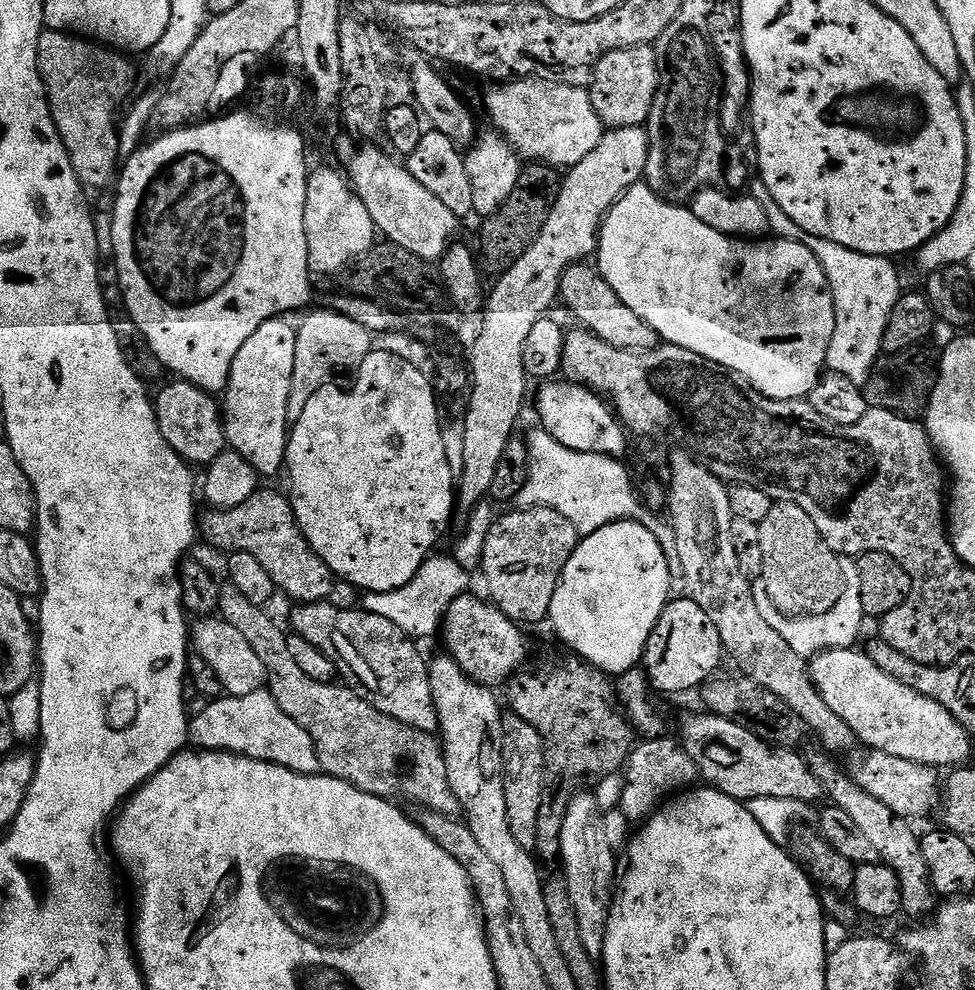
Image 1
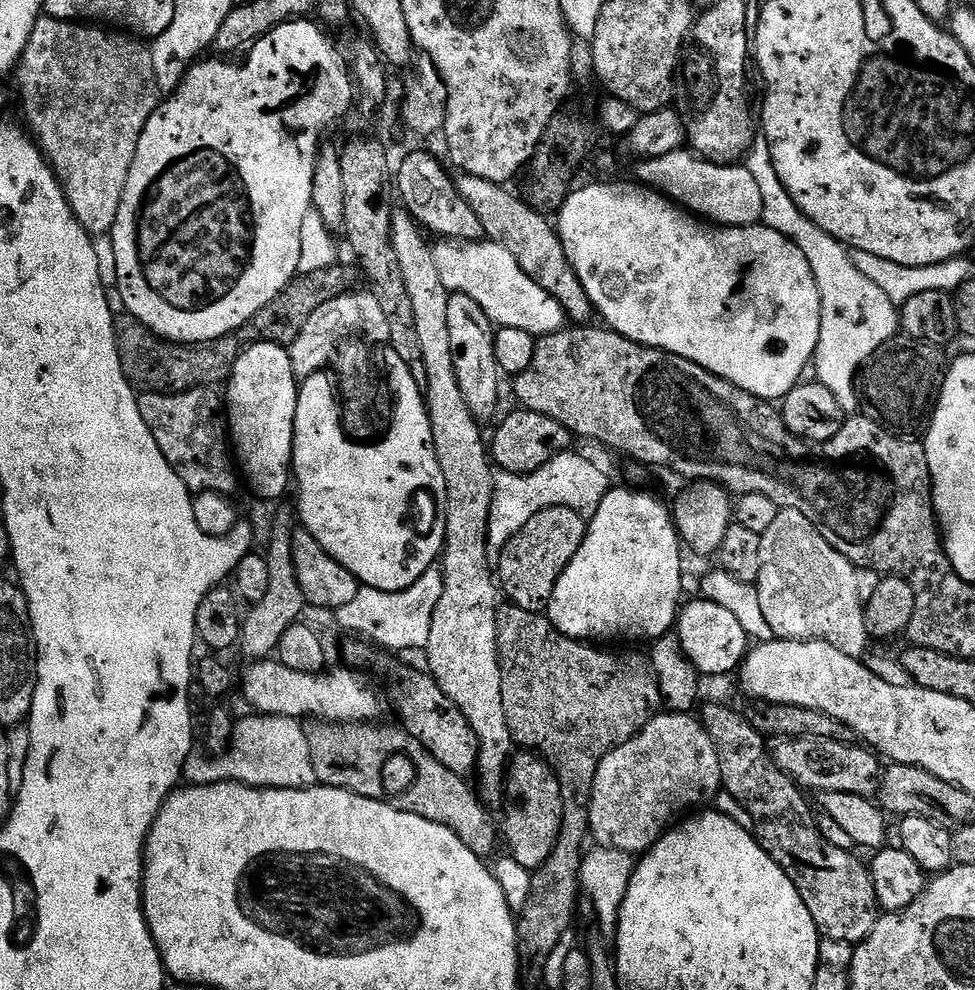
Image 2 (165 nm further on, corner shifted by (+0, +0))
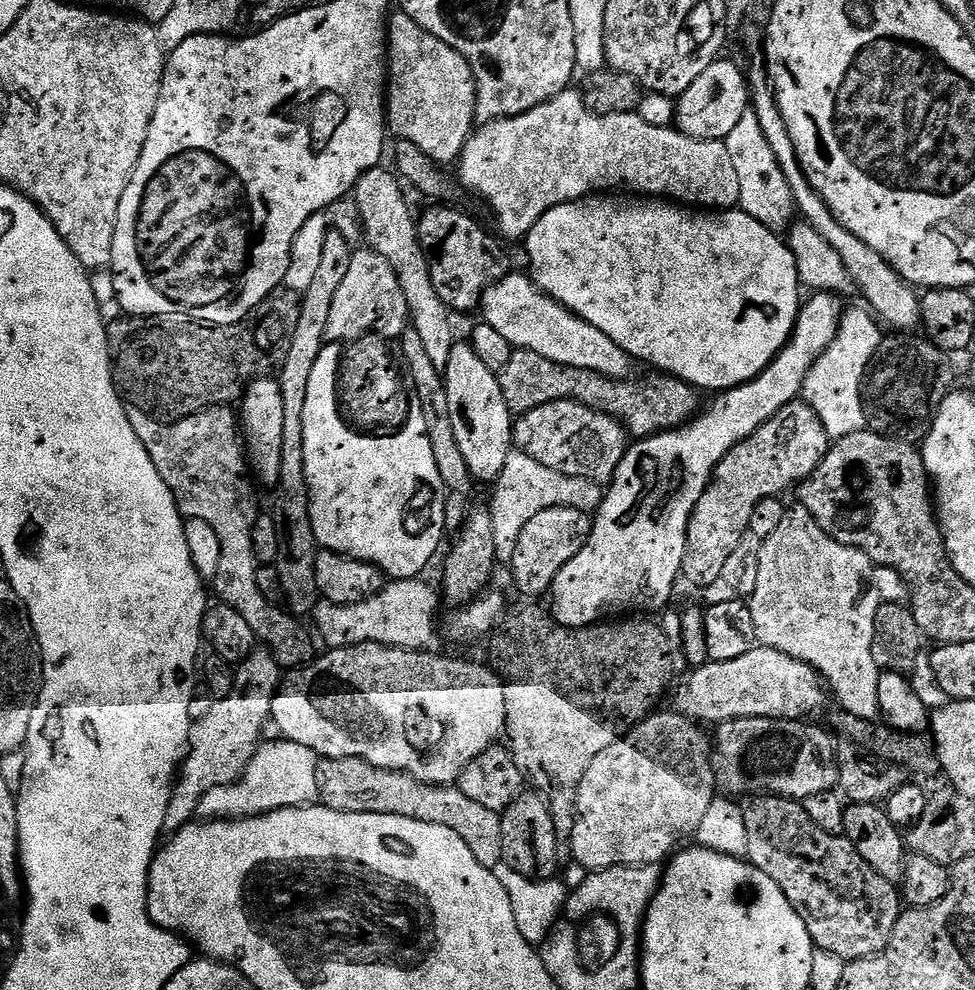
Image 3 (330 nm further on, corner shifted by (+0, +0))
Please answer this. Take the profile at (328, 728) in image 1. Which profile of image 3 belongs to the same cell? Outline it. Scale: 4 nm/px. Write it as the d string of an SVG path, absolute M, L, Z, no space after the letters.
M362 757L321 759L318 770L319 803L325 808L343 812L369 812L370 814L398 814L434 826L453 828L474 850L482 866L495 869L505 859L502 838L501 813L486 810L486 806L466 798L459 787L427 784L405 772L391 772L379 768Z

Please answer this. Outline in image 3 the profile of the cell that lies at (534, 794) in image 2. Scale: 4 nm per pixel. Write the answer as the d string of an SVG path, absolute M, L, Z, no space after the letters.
M528 790L501 815L504 855L524 876L534 880L550 880L560 868L560 840L556 837L553 805L539 791Z

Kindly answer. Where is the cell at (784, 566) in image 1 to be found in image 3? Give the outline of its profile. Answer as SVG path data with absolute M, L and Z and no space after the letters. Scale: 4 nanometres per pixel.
M799 506L793 507L788 513L788 517L782 522L782 526L778 526L778 530L774 530L774 534L763 537L764 545L760 551L760 569L758 570L758 586L754 590L754 594L750 598L750 607L754 614L754 626L756 627L757 641L763 647L774 648L779 652L790 654L794 658L798 658L811 664L821 677L826 681L827 687L834 695L840 699L839 707L845 712L854 714L858 718L866 718L867 720L876 720L881 715L879 702L879 682L882 665L876 661L876 648L878 652L878 623L877 616L880 613L881 598L878 586L874 582L874 574L877 565L873 564L871 557L861 548L852 548L849 544L843 544L836 540L823 528L823 526L815 520L810 514L810 510Z

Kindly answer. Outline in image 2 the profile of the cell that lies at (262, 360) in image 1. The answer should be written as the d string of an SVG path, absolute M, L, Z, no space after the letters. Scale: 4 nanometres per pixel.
M271 340L250 344L234 362L232 374L226 381L226 419L230 429L230 444L234 456L242 465L242 476L248 479L248 488L260 500L276 500L294 480L292 470L292 443L294 442L294 414L298 381L288 348Z

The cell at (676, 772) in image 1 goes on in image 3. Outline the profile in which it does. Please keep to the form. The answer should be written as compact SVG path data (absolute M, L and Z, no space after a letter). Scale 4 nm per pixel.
M675 710L664 711L657 711L636 725L628 735L610 746L610 750L598 754L594 766L586 770L574 805L580 817L572 828L572 856L584 870L667 861L685 843L687 836L695 837L699 833L706 810L710 810L718 798L714 752L709 737L707 740L700 729L703 727Z

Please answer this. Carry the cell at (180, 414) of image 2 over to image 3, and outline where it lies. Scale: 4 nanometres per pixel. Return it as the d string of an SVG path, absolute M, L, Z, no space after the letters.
M217 406L204 408L198 414L190 414L181 420L161 422L153 416L148 416L146 410L129 407L128 417L130 418L130 426L134 426L134 434L138 434L142 446L146 446L154 466L158 466L166 486L171 490L172 497L176 499L181 516L206 518L206 522L210 522L210 526L214 526L214 534L218 534L218 542L222 542L220 574L214 584L217 594L220 595L219 599L234 610L238 610L238 614L242 614L242 618L246 618L250 630L254 630L257 641L262 642L263 647L271 652L273 658L280 663L281 669L295 670L306 664L311 664L317 655L317 641L314 639L313 633L311 631L308 633L300 625L303 623L291 611L285 610L283 607L280 609L280 606L269 602L266 594L262 594L262 590L258 590L258 570L262 565L256 555L252 531L256 520L262 515L262 508L260 508L259 498L256 497L258 484L250 471L250 457L242 439L242 428L238 423L237 413L231 407Z

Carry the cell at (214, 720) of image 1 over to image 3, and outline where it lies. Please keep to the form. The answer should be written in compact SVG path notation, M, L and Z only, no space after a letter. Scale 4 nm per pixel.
M275 739L261 743L260 749L250 760L250 766L233 784L214 786L214 790L206 790L206 794L202 794L202 802L198 802L196 811L201 821L245 820L248 816L264 816L283 808L312 806L319 801L318 770L321 757L310 750L310 746L302 746L293 740Z

